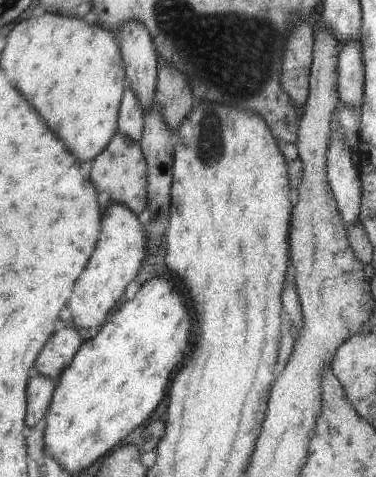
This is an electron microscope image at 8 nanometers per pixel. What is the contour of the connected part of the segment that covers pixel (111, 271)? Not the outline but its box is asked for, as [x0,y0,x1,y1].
[68,202,145,330]

